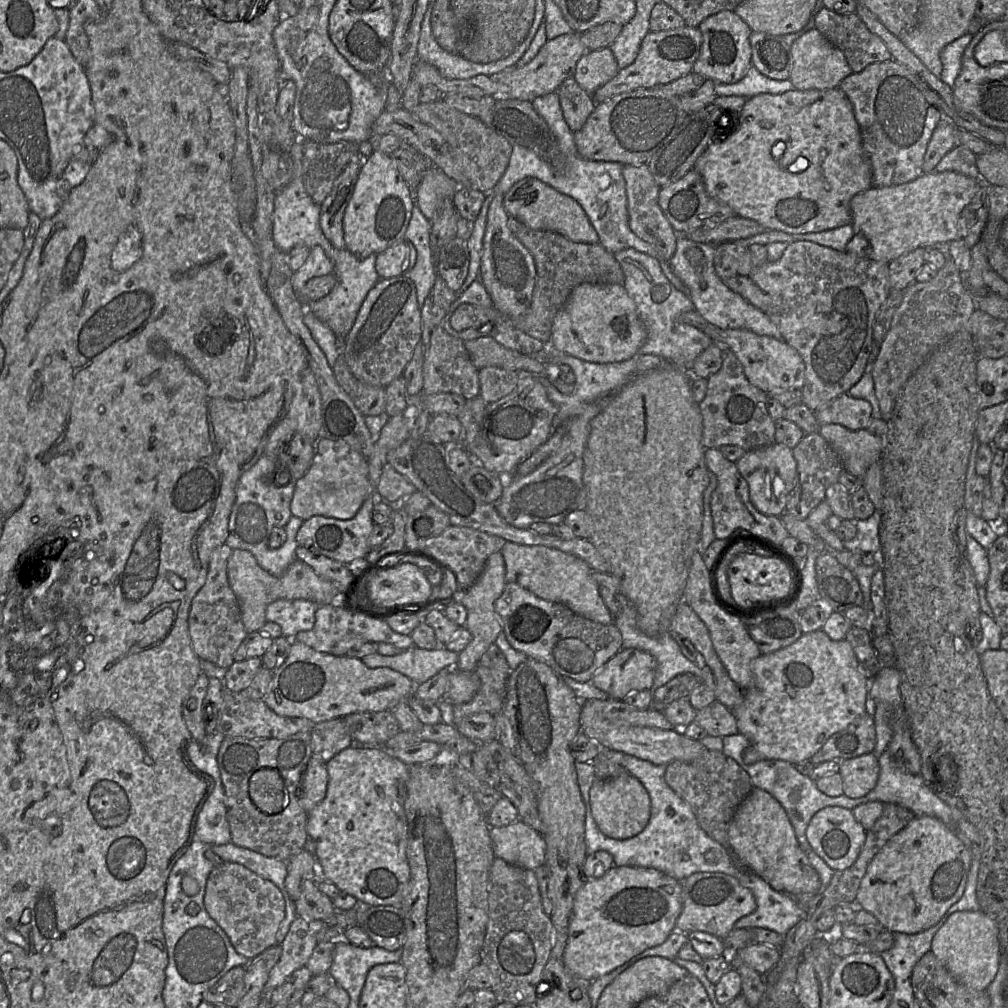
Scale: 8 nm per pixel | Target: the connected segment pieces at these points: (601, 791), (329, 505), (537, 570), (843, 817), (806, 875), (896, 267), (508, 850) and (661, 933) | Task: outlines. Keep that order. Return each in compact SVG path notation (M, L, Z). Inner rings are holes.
M629 773L606 780L596 779L591 786L590 807L599 830L606 836L625 840L638 835L647 826L651 803L647 790L642 783Z
M321 435L316 441L309 469L296 482L290 510L292 515L303 521L313 516L349 520L357 514L371 493L367 458L345 441Z
M506 541L501 549L507 582L517 583L537 597L562 604L574 613L607 625L613 616L603 603L593 570L579 557L542 545L522 545Z
M839 806L825 807L818 811L806 830L806 837L813 851L834 871L843 871L854 863L866 836L867 831L855 819L852 810Z
M754 787L738 807L728 829L729 847L739 863L775 891L788 896L813 895L823 890L816 870L800 848L786 811L771 794Z
M917 248L889 263L891 291L906 290L915 282L916 275L926 263L925 248Z
M522 820L502 827L490 827L495 857L525 869L545 864L546 843L542 835Z
M613 866L602 877L585 880L574 897L563 954L565 967L589 981L606 975L643 951L662 944L676 930L682 907L682 882L654 868Z

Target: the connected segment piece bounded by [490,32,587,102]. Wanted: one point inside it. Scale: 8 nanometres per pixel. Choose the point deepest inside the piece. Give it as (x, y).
(556, 61)

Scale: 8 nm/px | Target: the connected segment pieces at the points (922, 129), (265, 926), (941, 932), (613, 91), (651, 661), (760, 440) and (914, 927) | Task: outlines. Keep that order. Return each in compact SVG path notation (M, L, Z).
M888 60L865 67L861 72L853 72L843 79L839 88L851 102L859 125L862 146L872 170L872 187L889 187L911 182L923 173L924 156L934 130L943 118L942 111L932 100L929 87L916 77L906 66Z
M224 861L215 865L207 878L204 906L209 916L229 937L236 952L252 960L276 944L286 903L280 889L271 881L241 864Z
M981 910L955 912L934 935L930 951L959 982L985 991L994 980L1000 963L997 926Z
M684 26L674 30L649 32L643 39L635 61L620 69L617 75L592 95L595 104L603 103L614 96L639 89L663 86L690 72L700 55L702 34L698 27Z
M622 648L593 676L591 683L610 698L622 700L631 693L650 690L655 670L656 660L650 653Z
M723 347L721 368L707 378L706 395L699 403L703 447L737 445L748 451L774 443L775 422L767 412L767 399L767 393L748 381L743 366L733 351Z
M920 815L893 835L869 863L855 901L871 913L884 930L915 934L935 925L963 895L971 852L937 818Z

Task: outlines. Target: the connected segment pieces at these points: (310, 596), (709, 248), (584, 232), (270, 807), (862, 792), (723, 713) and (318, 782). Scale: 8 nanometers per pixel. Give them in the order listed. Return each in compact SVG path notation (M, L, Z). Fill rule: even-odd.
M234 549L228 559L228 580L241 609L241 617L247 633L261 632L267 622L267 606L278 599L303 599L317 605L330 604L336 601L338 591L334 584L319 576L305 562L296 559L280 576L274 576L264 570L254 555L248 550Z
M678 236L675 253L669 260L673 273L688 288L688 296L697 312L707 322L721 329L747 329L758 335L783 340L777 326L764 312L744 299L740 294L733 292L719 278L714 268L715 246L693 242L684 236Z
M535 178L515 183L503 197L503 206L513 216L533 230L552 231L577 243L598 244L599 236L580 204Z
M261 768L249 779L249 796L255 806L266 814L281 812L287 805L287 791L276 769Z
M872 752L843 760L839 773L843 779L843 792L849 798L860 798L869 794L877 785L879 758Z
M718 701L697 710L693 722L703 728L708 736L725 737L739 733L733 711Z
M312 755L307 764L305 777L301 789L298 788L298 802L308 813L324 798L327 792L328 772L326 763L321 758Z

